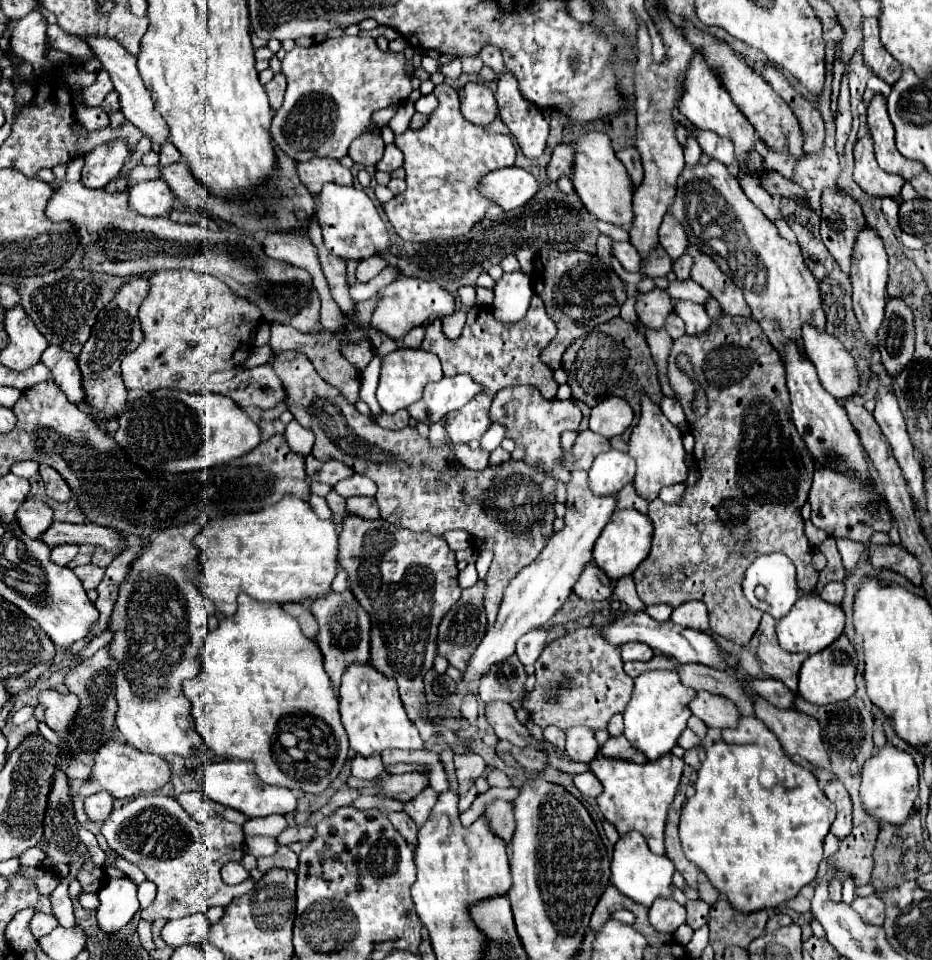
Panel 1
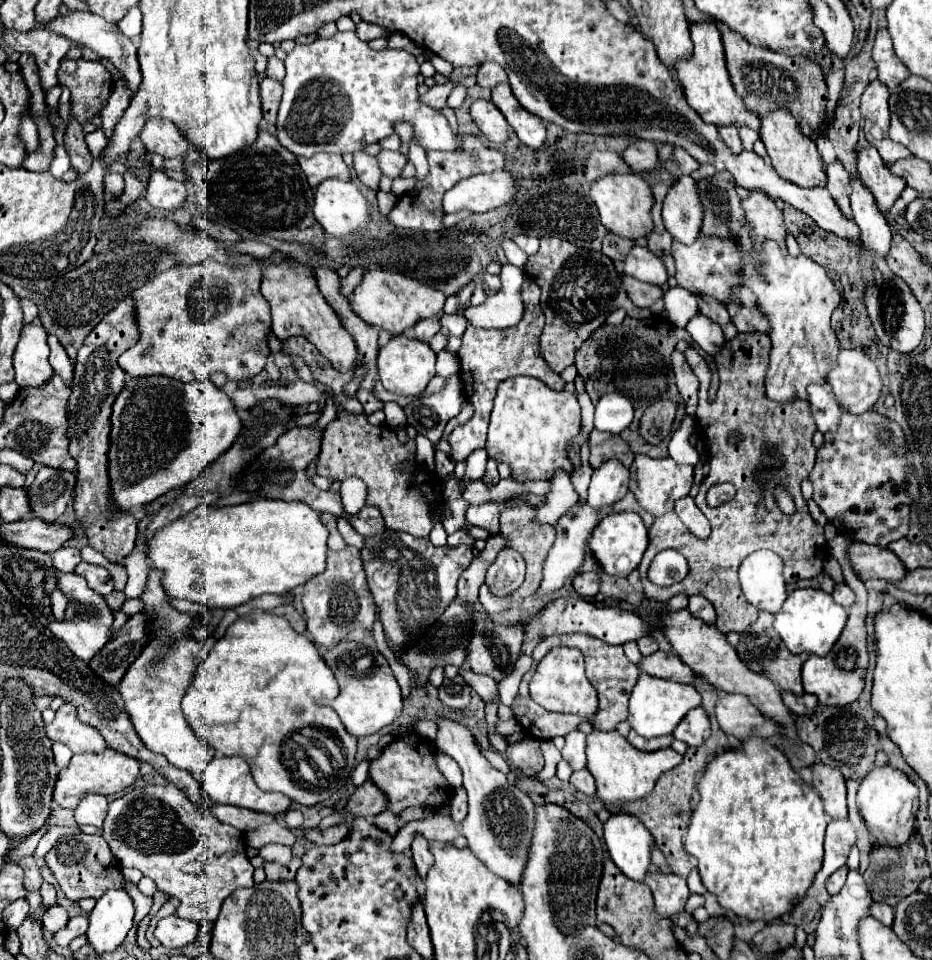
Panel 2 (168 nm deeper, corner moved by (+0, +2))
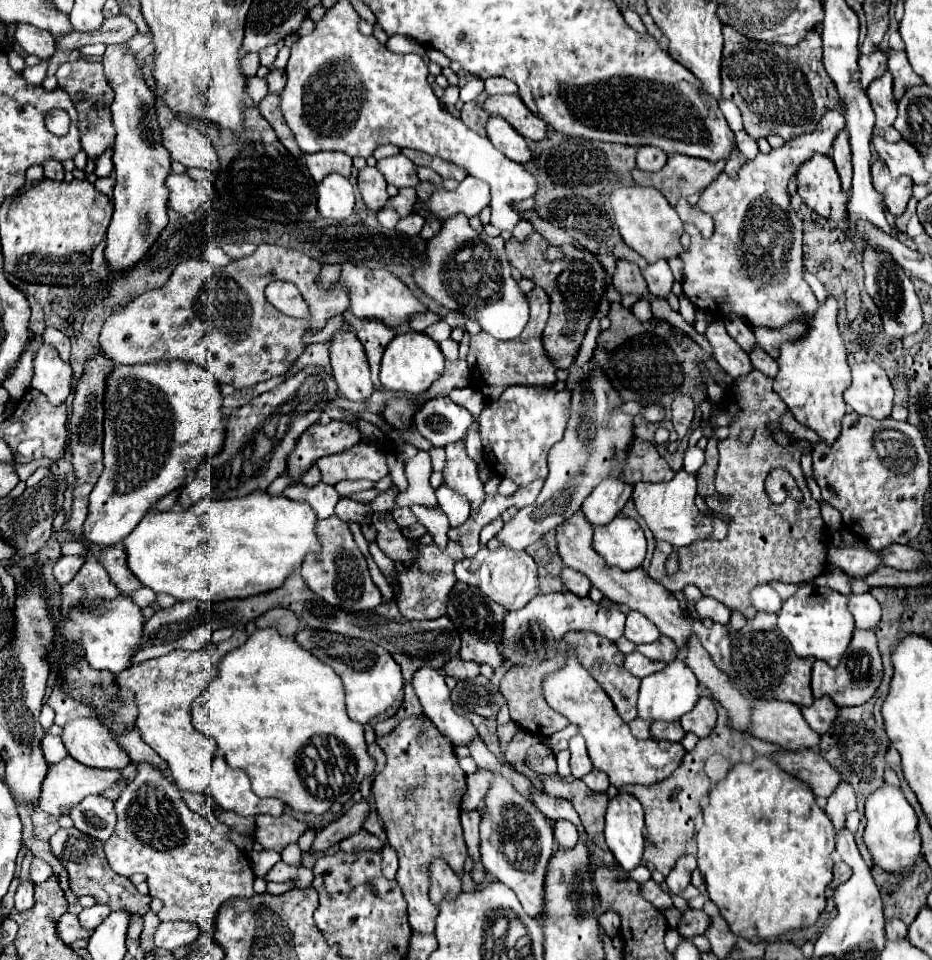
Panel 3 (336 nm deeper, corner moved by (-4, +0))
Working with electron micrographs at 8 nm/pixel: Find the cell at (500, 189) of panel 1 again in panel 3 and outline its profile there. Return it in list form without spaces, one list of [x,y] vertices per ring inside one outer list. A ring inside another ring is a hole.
[[[466,176],[456,190],[436,188],[426,202],[416,200],[414,208],[422,218],[428,218],[432,214],[438,220],[446,220],[448,216],[454,216],[458,212],[464,212],[468,218],[476,216],[488,204],[490,204],[488,184],[482,182],[480,178]]]

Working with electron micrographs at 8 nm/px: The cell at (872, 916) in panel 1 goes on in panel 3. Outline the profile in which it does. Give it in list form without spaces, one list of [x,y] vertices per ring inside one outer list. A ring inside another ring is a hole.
[[[888,920],[886,922],[886,938],[888,940],[904,940],[908,934],[908,926],[900,920]]]

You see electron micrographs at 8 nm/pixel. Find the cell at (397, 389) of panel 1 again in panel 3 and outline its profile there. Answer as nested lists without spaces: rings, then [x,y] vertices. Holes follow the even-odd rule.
[[[406,332],[394,336],[394,340],[386,346],[386,352],[382,356],[380,382],[384,388],[390,390],[406,390],[412,394],[420,394],[426,392],[432,386],[432,382],[440,378],[442,370],[444,370],[444,354],[440,346],[422,332]]]

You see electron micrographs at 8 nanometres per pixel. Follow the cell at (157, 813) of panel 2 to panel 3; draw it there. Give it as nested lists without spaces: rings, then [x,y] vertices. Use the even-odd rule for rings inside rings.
[[[148,762],[136,764],[136,770],[138,770],[136,778],[128,782],[120,798],[114,802],[118,824],[116,824],[112,838],[104,844],[108,866],[116,874],[126,876],[126,878],[130,878],[136,872],[146,874],[150,896],[160,898],[164,902],[164,908],[158,912],[160,920],[186,920],[186,922],[198,924],[202,932],[212,932],[216,914],[222,904],[236,900],[236,898],[250,898],[254,894],[252,890],[254,872],[250,868],[250,862],[228,840],[230,828],[226,824],[220,824],[214,818],[206,818],[206,816],[192,812],[184,804],[180,790],[164,778],[162,770],[154,768]]]

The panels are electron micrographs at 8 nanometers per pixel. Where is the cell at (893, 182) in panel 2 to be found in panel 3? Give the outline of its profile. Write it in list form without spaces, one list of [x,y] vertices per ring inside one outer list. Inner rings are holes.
[[[878,158],[872,164],[872,184],[878,190],[878,194],[884,194],[884,204],[890,210],[890,214],[900,216],[906,210],[906,204],[912,196],[912,178],[892,178],[884,160]]]

